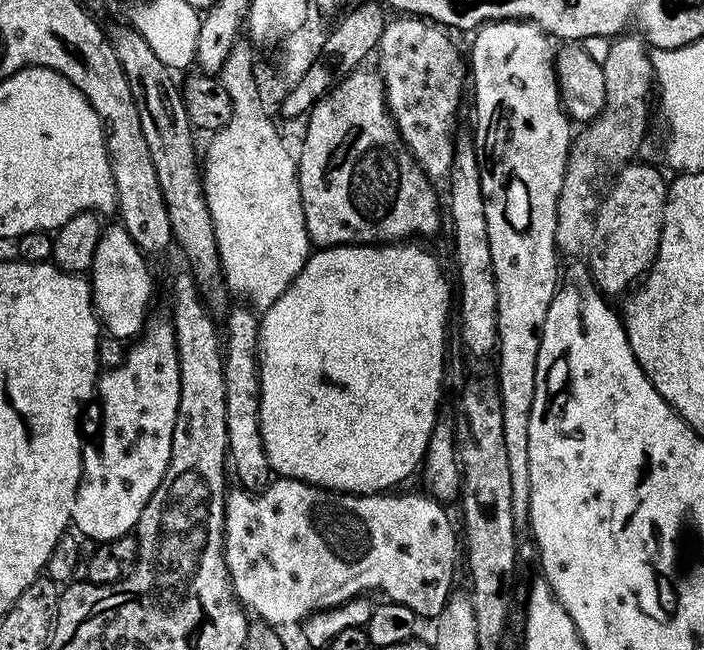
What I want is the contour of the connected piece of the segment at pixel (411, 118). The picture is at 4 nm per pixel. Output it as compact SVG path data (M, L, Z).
M424 18L408 19L412 20L404 20L396 28L397 34L404 39L404 56L394 57L392 64L386 65L384 72L382 71L383 79L387 81L388 106L400 137L404 140L404 145L411 152L412 159L424 169L424 175L433 182L447 181L452 175L452 163L458 151L455 136L456 116L452 112L460 108L460 95L464 92L466 76L465 73L464 76L460 73L460 68L456 65L460 56L456 53L456 48L452 45L451 38L448 37L451 35L447 31L433 26Z

